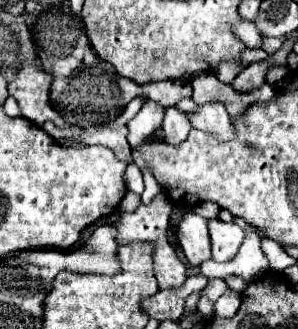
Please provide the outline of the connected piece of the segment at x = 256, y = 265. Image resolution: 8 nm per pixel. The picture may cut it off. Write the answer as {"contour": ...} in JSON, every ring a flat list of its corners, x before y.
{"contour":[[247,232,247,238,237,252,237,256,229,262,215,262,207,260,201,264,201,274,205,278,229,278,229,276,239,276,245,282,259,280,267,270,267,258,261,250,259,236,255,232]]}

